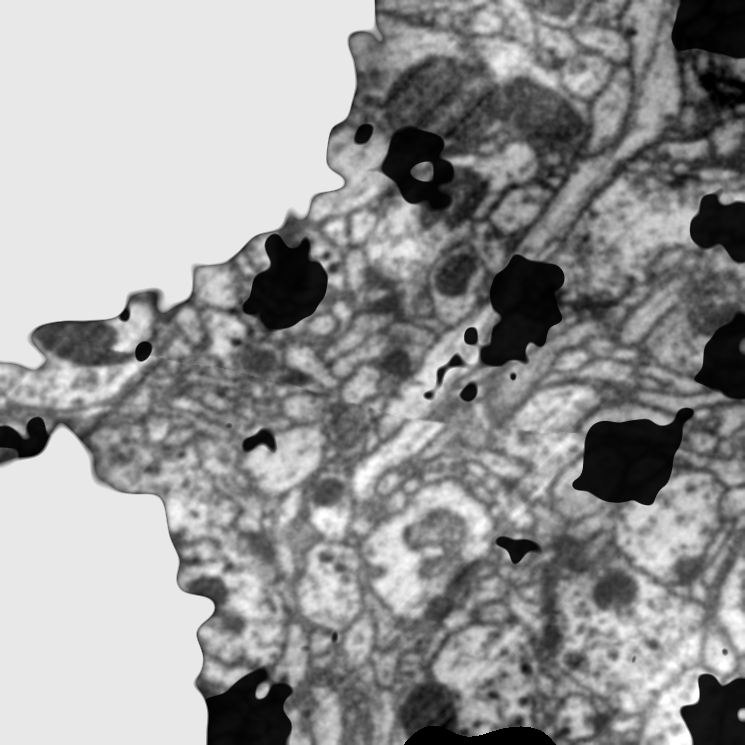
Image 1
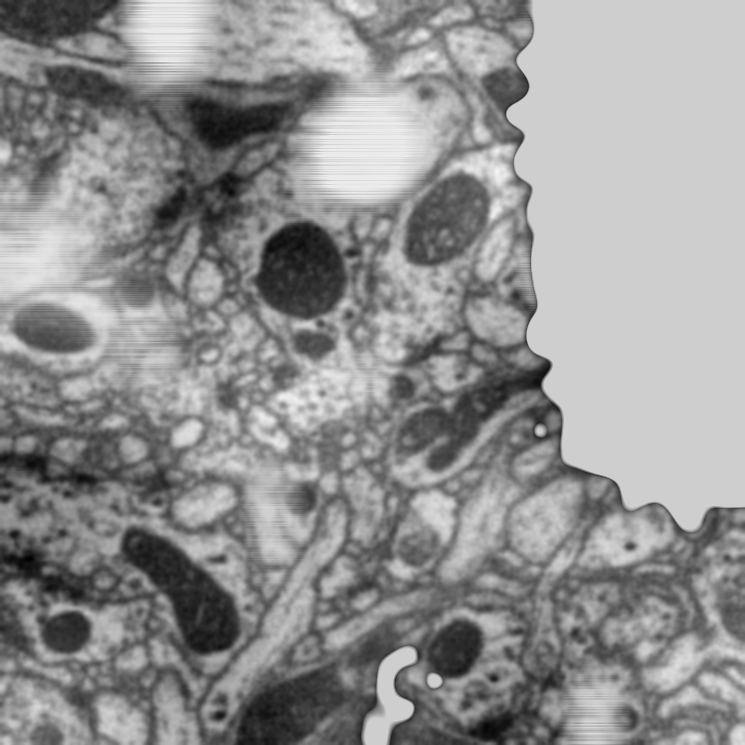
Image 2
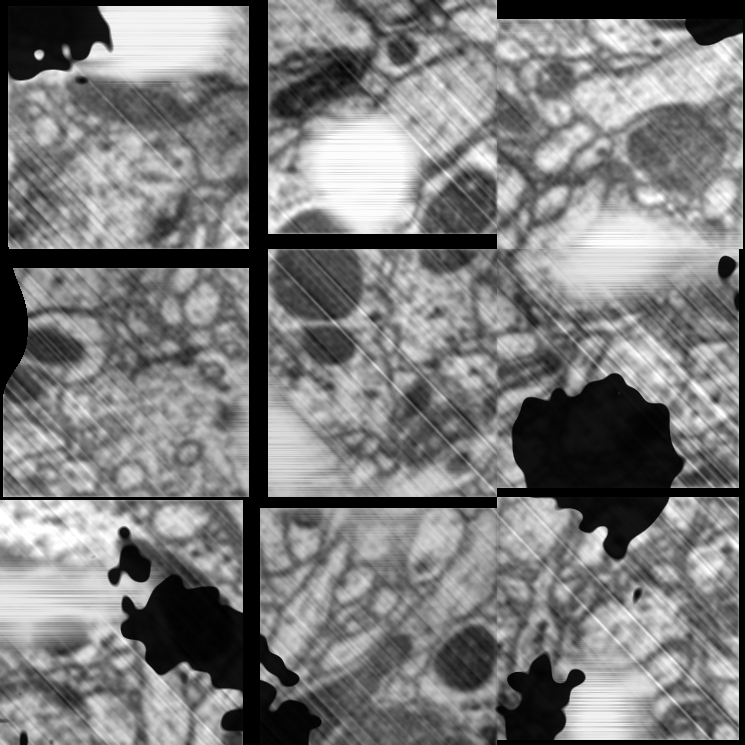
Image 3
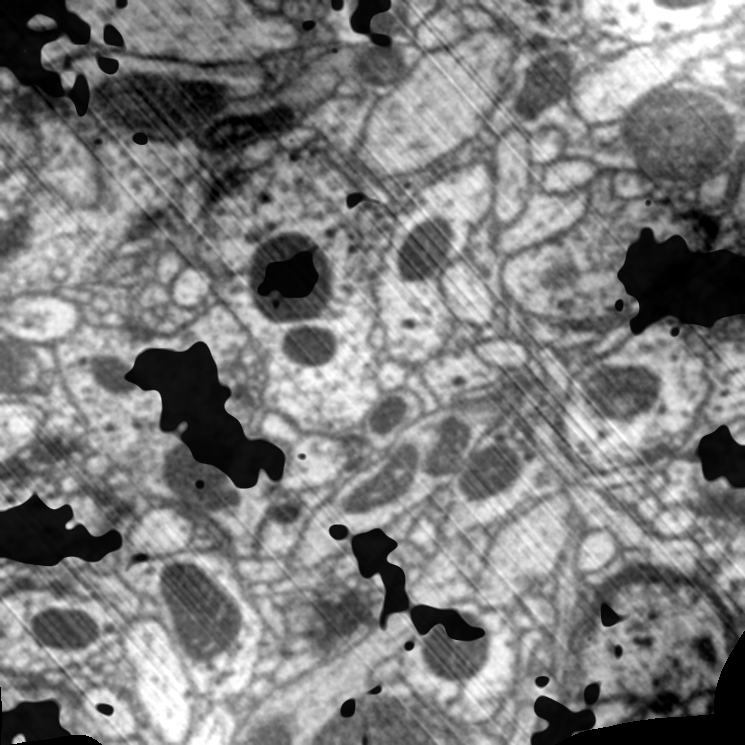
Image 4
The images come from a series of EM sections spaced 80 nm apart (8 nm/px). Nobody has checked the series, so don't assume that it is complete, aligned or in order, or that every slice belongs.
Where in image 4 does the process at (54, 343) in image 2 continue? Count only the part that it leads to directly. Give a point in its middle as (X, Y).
(33, 318)

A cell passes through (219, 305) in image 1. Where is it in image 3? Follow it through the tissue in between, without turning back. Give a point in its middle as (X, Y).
(201, 307)

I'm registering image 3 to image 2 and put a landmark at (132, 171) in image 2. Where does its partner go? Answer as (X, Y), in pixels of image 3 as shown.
(140, 176)

